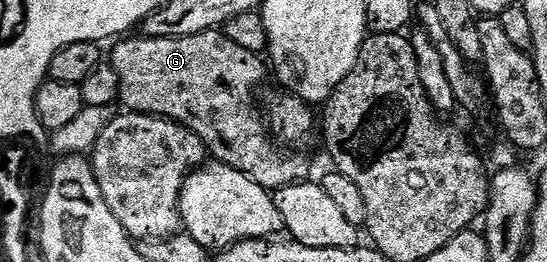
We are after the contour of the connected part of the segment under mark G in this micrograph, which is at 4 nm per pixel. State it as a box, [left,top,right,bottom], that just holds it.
[108,30,310,190]

